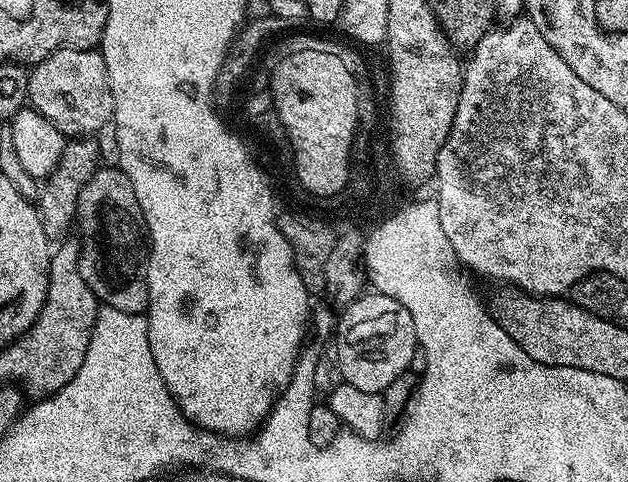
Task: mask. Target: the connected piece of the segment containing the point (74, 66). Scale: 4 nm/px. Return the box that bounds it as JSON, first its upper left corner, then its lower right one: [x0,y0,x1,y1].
[28,46,112,136]

